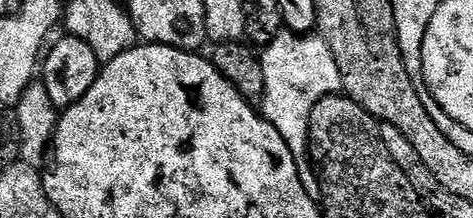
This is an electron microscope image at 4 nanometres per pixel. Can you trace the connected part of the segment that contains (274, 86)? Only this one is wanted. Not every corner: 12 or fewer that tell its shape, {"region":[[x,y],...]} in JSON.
{"region":[[321,35],[265,46],[262,115],[310,170],[309,119],[343,80]]}

